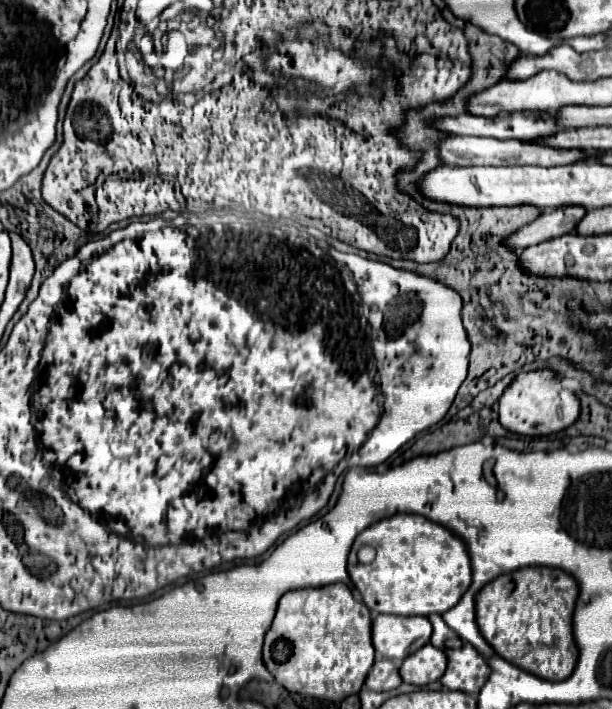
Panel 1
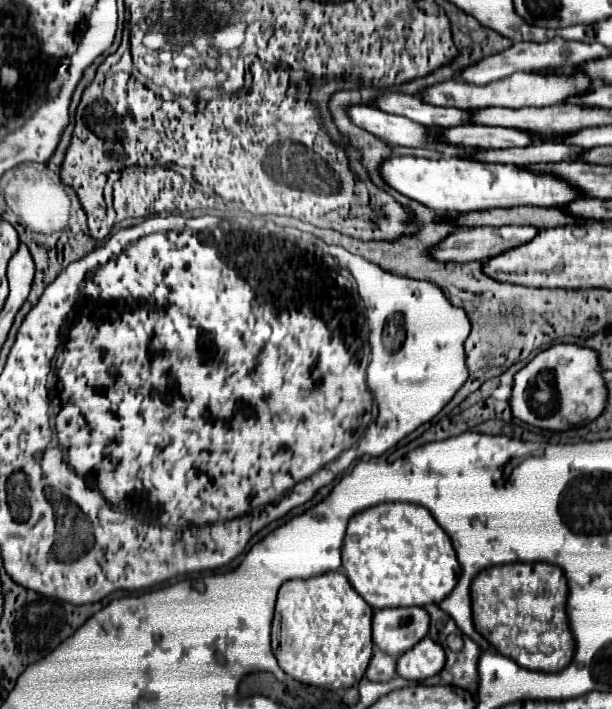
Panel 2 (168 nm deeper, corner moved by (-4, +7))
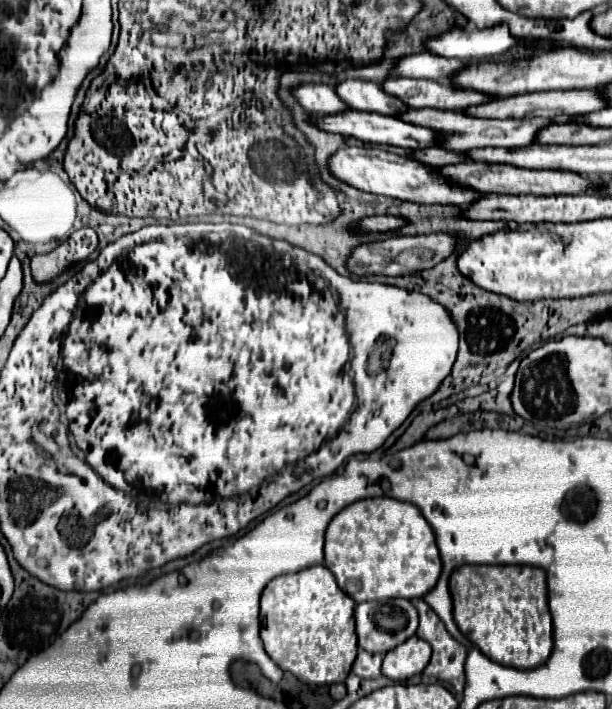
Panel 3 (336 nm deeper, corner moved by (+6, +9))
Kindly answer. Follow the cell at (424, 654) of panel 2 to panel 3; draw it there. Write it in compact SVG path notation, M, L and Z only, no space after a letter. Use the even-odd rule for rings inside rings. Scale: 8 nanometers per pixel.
M414 635L408 641L404 641L404 645L398 645L396 649L386 653L382 663L382 675L394 681L402 681L416 673L422 673L428 665L430 653L432 651L428 649L428 643Z

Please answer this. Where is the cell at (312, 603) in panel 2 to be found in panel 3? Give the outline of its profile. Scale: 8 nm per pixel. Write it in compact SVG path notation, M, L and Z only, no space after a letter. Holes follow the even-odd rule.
M312 565L298 573L280 575L272 579L262 591L260 601L260 617L262 629L260 637L264 641L266 653L276 661L276 665L284 671L296 675L302 683L308 685L332 685L344 683L358 651L358 637L354 625L354 601L336 585L336 579L328 571L326 565Z

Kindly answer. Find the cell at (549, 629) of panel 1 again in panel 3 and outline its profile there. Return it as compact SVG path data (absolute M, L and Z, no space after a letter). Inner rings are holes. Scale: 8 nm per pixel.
M462 565L450 577L450 593L454 599L454 621L458 629L492 661L514 659L514 663L502 663L514 669L534 669L548 661L554 643L544 569L528 565Z

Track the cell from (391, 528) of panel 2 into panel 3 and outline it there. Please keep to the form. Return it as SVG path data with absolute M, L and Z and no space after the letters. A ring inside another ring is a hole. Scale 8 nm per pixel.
M388 497L362 499L344 507L326 529L324 565L356 603L390 597L424 597L440 579L442 561L434 531L412 503Z

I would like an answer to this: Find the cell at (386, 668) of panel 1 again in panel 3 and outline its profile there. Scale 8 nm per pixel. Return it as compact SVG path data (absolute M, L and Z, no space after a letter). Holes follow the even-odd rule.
M358 651L358 657L352 665L352 673L364 679L380 677L380 665L382 665L384 655L382 653L368 653L368 651Z

